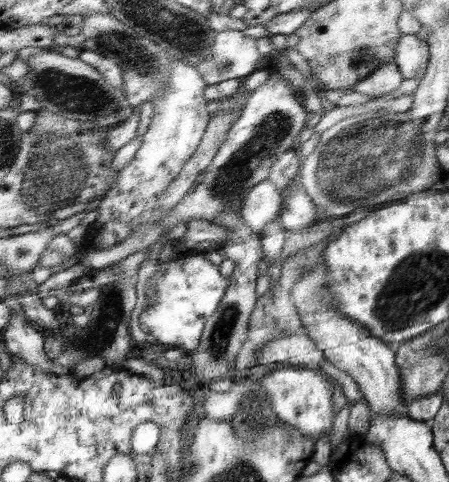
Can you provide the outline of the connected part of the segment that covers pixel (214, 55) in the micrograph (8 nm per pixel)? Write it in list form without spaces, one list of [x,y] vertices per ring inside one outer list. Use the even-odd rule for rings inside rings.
[[[219,31],[211,49],[211,56],[196,68],[207,85],[221,81],[244,79],[251,75],[261,63],[257,51],[257,38],[249,37],[244,31]]]

